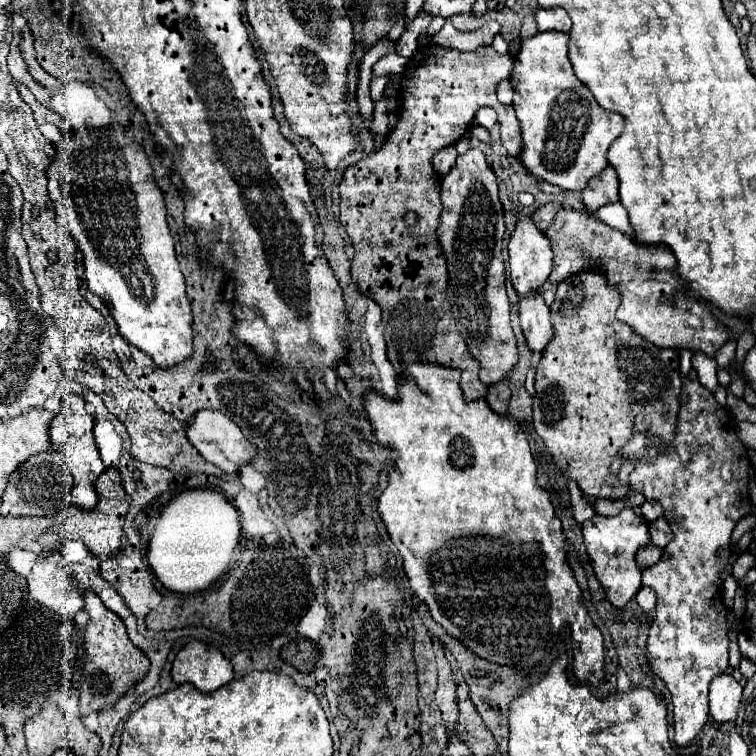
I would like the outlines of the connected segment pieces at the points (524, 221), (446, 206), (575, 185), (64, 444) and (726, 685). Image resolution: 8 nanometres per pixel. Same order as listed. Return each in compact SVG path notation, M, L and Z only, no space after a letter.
M520 218L516 222L516 230L510 236L508 242L508 264L510 264L510 276L516 292L520 296L528 296L536 292L548 274L552 272L552 250L550 250L550 238L536 228L532 218Z
M470 148L466 154L456 158L452 170L442 178L442 214L438 224L438 244L448 262L448 300L452 306L452 316L456 320L458 330L462 332L472 356L480 360L480 380L484 384L500 382L508 376L512 366L518 362L516 338L510 326L510 300L506 296L506 276L504 276L504 260L502 260L502 238L504 238L504 216L502 204L498 200L496 174L488 166L482 150Z
M554 30L522 40L510 82L514 88L512 106L524 136L524 146L518 156L522 166L536 178L574 192L584 190L588 180L606 168L606 152L622 132L624 116L604 110L590 88L576 78L568 58L568 42L570 34Z
M66 394L62 398L62 408L58 414L54 414L54 418L50 420L50 428L48 428L48 436L50 436L50 450L34 454L32 458L28 458L26 462L22 462L8 478L8 488L2 496L2 516L48 516L54 514L62 508L60 500L72 502L76 506L82 506L86 510L94 508L98 494L94 488L94 480L98 474L104 472L104 462L100 458L100 452L96 448L96 440L92 434L94 428L94 416L86 412L86 402L82 396L78 394Z
M722 672L710 682L710 716L714 722L736 720L742 700L742 686L728 674Z

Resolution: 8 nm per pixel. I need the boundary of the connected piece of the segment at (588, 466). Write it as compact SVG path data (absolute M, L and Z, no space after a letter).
M582 270L562 280L556 288L556 300L550 306L550 322L554 336L542 352L536 368L534 396L534 428L544 440L556 468L574 478L580 490L590 498L622 498L630 492L628 474L632 462L624 462L620 474L610 474L610 462L628 442L634 426L670 442L676 432L678 396L682 388L680 356L676 348L656 348L640 338L632 326L616 318L620 306L620 290L608 284L602 270Z

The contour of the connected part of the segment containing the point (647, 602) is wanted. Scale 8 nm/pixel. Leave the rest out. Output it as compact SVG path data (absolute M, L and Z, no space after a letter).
M641 586L640 592L638 592L638 596L636 596L636 600L638 600L640 608L642 608L646 614L654 612L654 608L656 608L657 603L657 597L655 591L650 587Z

